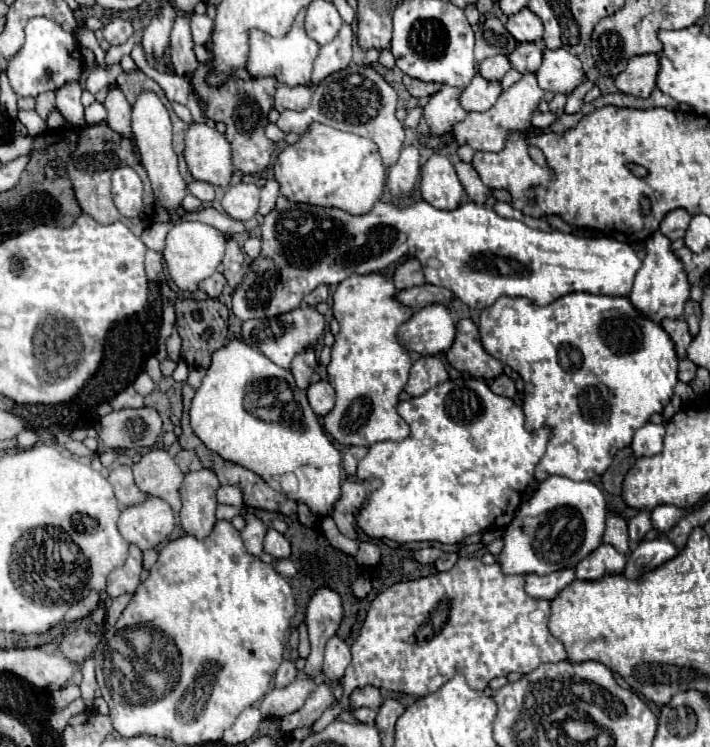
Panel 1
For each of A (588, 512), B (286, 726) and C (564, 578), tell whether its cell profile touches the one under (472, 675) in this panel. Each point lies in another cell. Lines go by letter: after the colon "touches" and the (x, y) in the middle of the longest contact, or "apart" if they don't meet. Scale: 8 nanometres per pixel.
A: touches (506, 572)
B: touches (323, 712)
C: touches (531, 595)

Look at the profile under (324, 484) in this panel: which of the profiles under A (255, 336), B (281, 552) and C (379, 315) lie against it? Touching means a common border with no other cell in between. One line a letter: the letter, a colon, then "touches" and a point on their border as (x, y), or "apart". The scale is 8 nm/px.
A: touches (263, 354)
B: apart
C: touches (330, 437)

